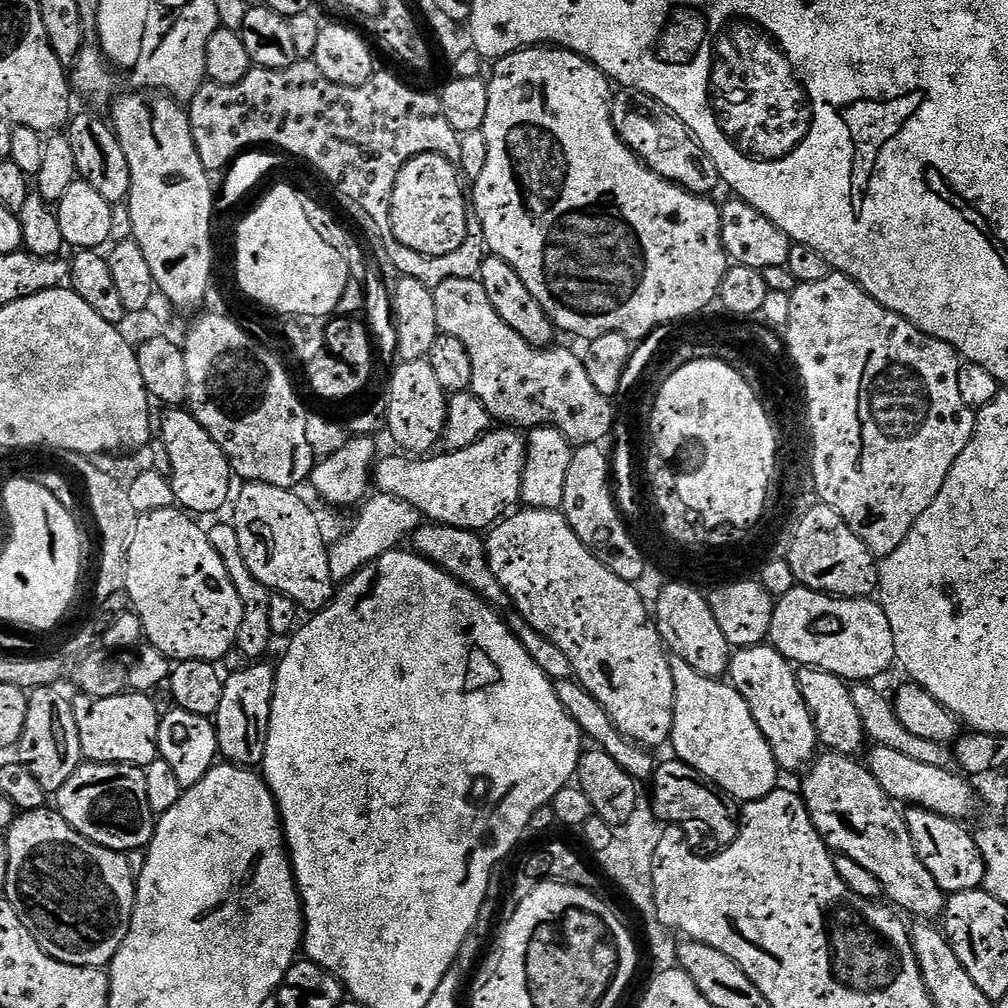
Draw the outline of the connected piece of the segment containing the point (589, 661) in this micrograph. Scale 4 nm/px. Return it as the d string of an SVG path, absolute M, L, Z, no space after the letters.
M525 507L523 509L524 512L520 511L513 511L511 515L499 521L487 533L488 561L490 562L490 570L494 570L494 578L498 578L500 585L508 591L508 600L511 603L516 603L515 611L520 617L531 628L538 630L538 634L550 638L550 642L554 642L554 646L558 646L558 650L562 650L562 654L566 654L566 658L570 660L573 677L602 704L602 710L606 710L606 714L610 716L610 722L614 722L616 729L626 739L635 740L637 744L642 744L649 750L656 750L659 744L667 745L672 734L672 719L674 718L674 678L670 674L669 653L666 651L664 642L660 638L660 631L656 628L655 619L650 615L649 605L648 608L644 605L644 600L640 597L639 590L636 589L639 587L631 580L618 578L618 574L614 574L614 570L607 568L585 546L582 538L578 538L578 534L574 534L574 530L570 530L570 522L566 522L563 511L542 510L541 508L530 507Z

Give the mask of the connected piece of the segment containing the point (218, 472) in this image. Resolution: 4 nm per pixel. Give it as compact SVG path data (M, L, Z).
M172 410L168 413L169 416L164 420L162 439L170 456L170 481L175 503L189 514L195 514L197 517L208 516L227 502L228 495L229 500L233 495L234 473L228 455L214 438L214 434L210 434L210 430L206 430L206 426L202 426L202 422L198 422L198 418L194 418L191 412Z

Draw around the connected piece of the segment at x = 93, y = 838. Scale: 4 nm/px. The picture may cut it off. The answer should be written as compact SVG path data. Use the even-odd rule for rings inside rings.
M81 763L80 768L70 774L70 782L54 793L55 811L78 830L82 838L98 846L125 854L147 849L156 833L157 817L153 816L146 798L144 774L145 769L129 764Z

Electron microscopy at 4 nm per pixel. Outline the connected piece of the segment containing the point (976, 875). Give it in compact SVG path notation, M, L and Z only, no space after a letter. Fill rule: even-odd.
M919 806L909 807L906 819L914 850L918 858L922 858L922 866L934 874L934 882L938 882L942 891L946 894L965 892L983 885L986 862L982 858L982 850L978 850L975 835L971 831L968 833L961 821L951 820Z

